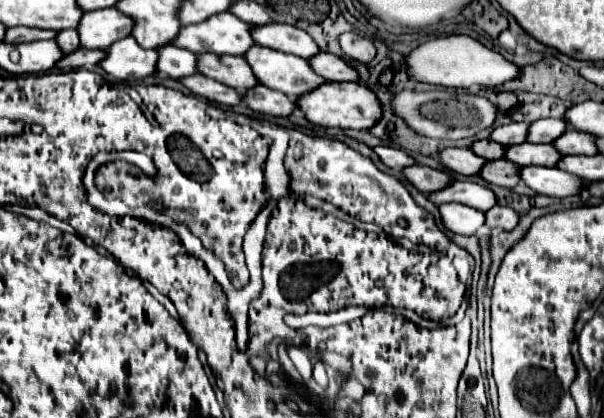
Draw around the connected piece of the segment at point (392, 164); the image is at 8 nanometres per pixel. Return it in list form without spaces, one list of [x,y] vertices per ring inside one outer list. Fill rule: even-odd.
[[[376,146],[376,148],[372,148],[372,150],[378,154],[378,158],[380,158],[388,168],[394,168],[394,170],[402,170],[402,168],[406,168],[406,166],[410,166],[410,164],[416,164],[406,152],[396,150],[396,148]]]

